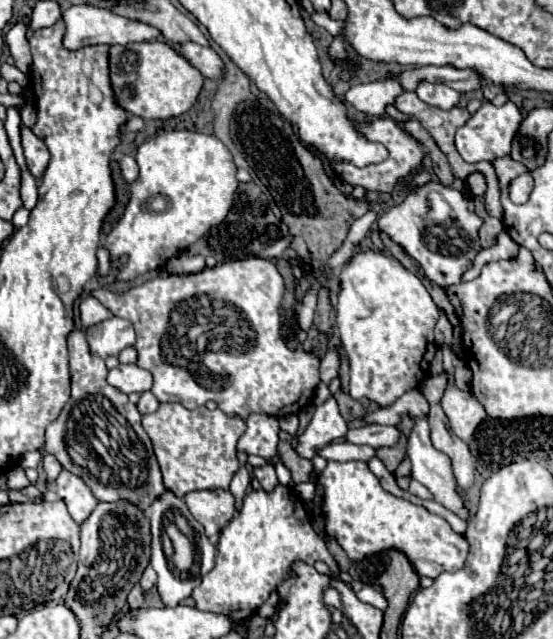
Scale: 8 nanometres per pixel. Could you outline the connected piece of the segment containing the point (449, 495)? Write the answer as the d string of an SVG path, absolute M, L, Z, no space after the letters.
M414 419L416 425L412 429L412 435L408 439L408 459L412 461L412 477L418 479L422 485L426 485L432 493L432 499L442 503L446 509L450 509L452 513L456 513L458 517L462 517L464 521L468 521L470 517L470 509L466 505L466 495L464 491L458 487L456 477L452 473L452 465L450 465L450 457L446 457L446 453L434 449L434 445L430 443L430 429L428 429L428 421L426 419Z

